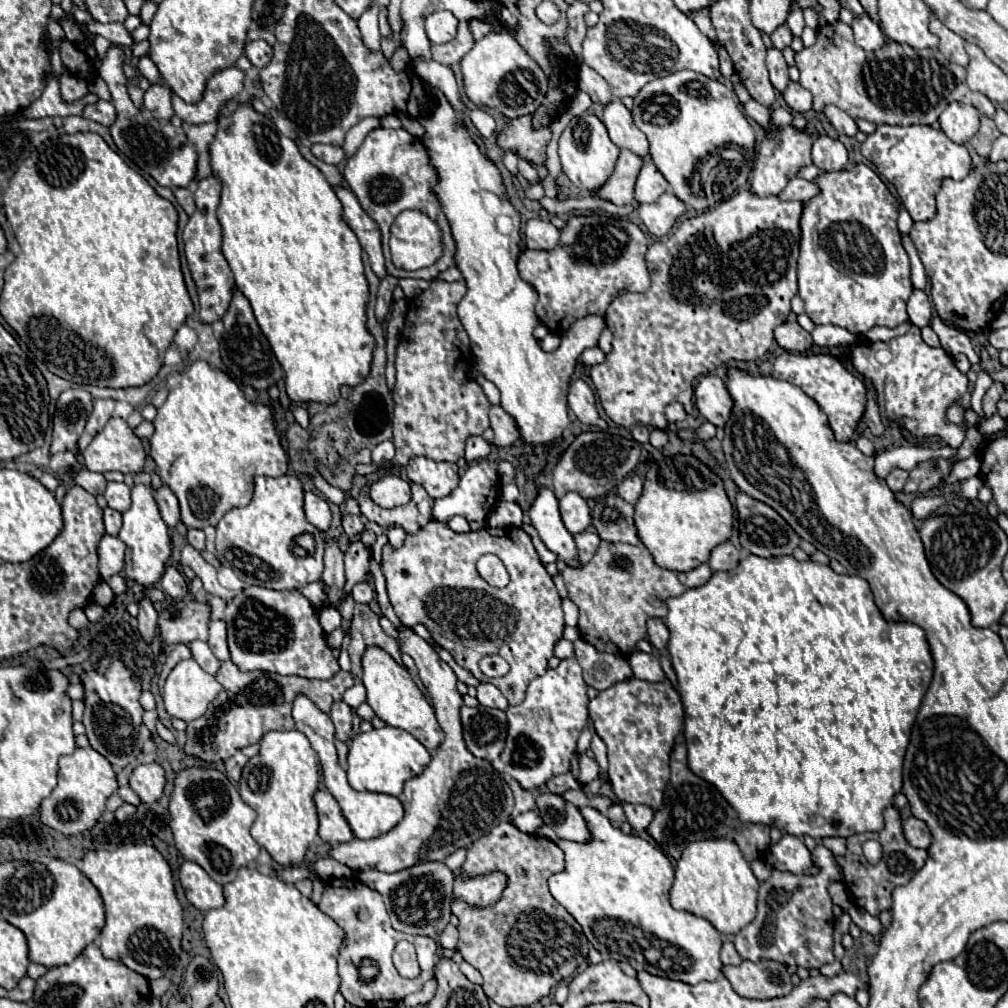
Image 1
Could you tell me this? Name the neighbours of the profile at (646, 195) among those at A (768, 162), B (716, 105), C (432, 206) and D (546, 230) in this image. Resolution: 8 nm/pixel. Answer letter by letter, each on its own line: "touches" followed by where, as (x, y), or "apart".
A: apart
B: touches (660, 173)
C: apart
D: apart

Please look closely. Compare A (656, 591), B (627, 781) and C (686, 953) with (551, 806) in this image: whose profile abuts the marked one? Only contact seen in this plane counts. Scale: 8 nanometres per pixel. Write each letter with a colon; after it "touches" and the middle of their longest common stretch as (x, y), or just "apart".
A: apart
B: apart
C: touches (588, 829)

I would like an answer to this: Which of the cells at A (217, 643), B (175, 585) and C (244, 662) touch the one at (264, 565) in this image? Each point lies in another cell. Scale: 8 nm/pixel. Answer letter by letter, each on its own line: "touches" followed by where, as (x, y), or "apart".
A: apart
B: apart
C: touches (274, 589)

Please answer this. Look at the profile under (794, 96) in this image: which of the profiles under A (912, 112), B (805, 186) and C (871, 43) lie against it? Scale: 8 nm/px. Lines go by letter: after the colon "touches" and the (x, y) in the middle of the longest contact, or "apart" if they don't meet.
A: touches (808, 91)
B: apart
C: apart

